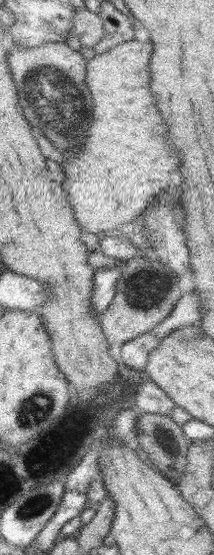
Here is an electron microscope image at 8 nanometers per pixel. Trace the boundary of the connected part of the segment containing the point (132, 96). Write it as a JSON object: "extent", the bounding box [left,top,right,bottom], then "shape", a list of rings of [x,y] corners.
{"extent":[58,40,178,234],"shape":[[[130,40],[111,47],[108,51],[96,54],[86,60],[86,85],[94,101],[92,123],[82,145],[72,153],[64,153],[64,165],[60,164],[58,178],[67,193],[68,203],[73,209],[73,216],[83,231],[104,234],[110,229],[133,222],[152,203],[158,191],[170,181],[170,173],[178,169],[178,153],[166,147],[166,135],[162,127],[162,117],[158,109],[152,107],[154,99],[150,93],[150,41]]]}

